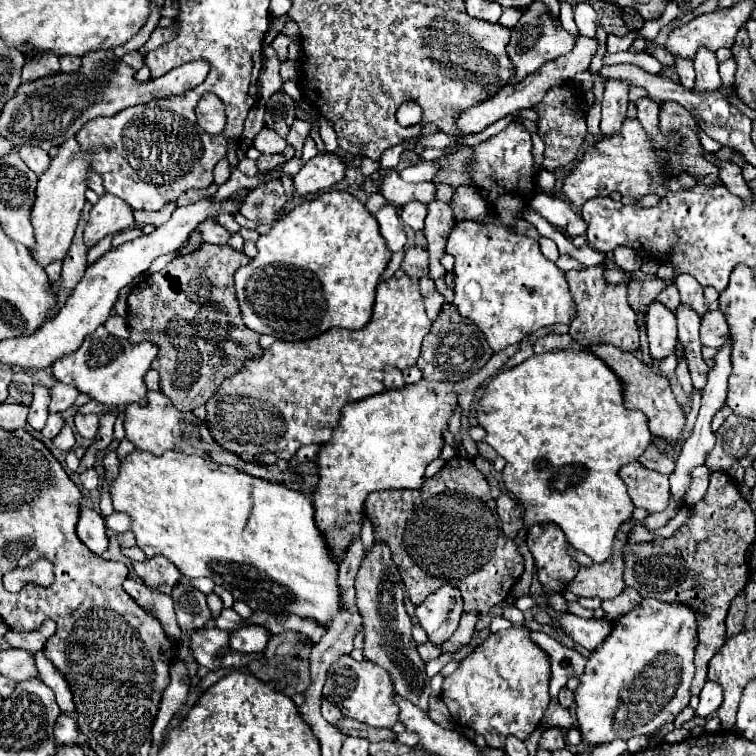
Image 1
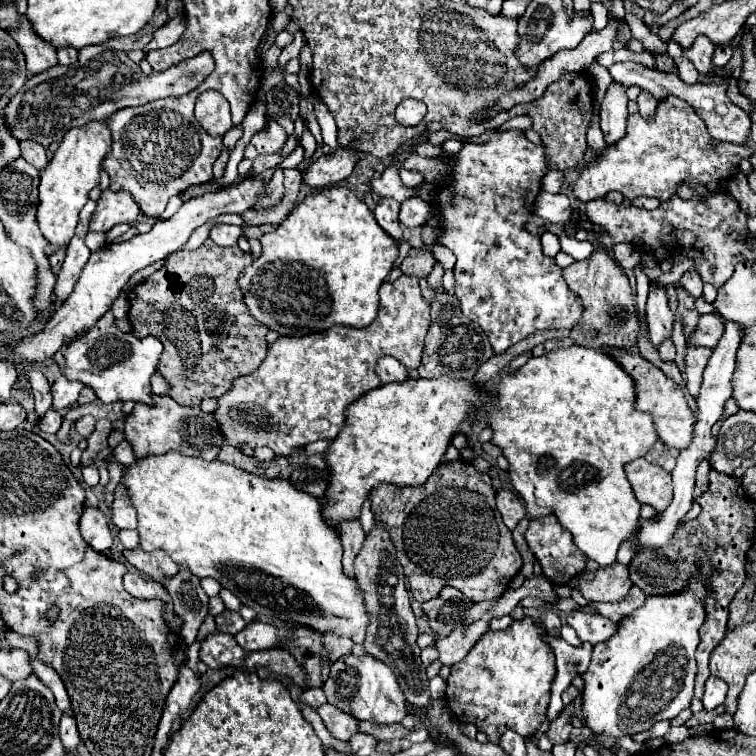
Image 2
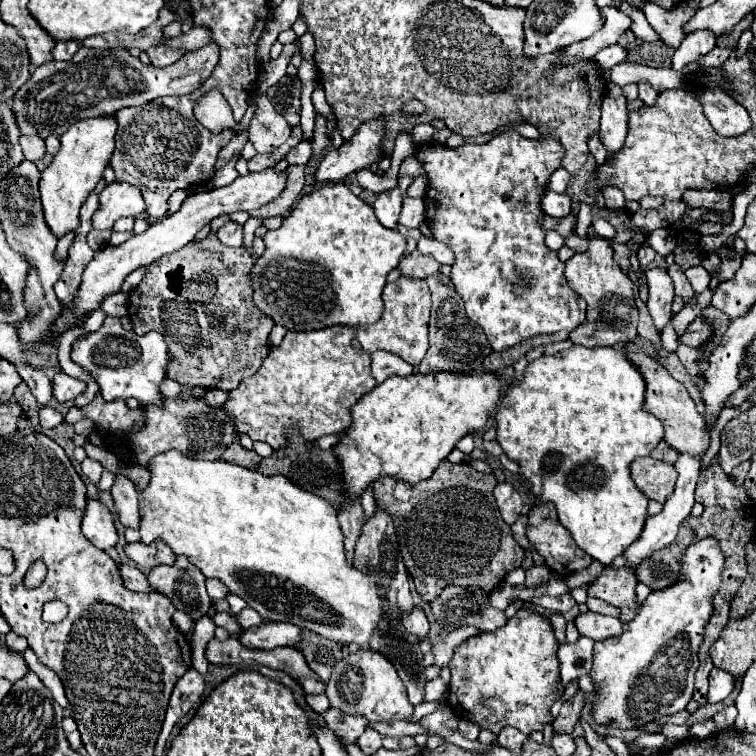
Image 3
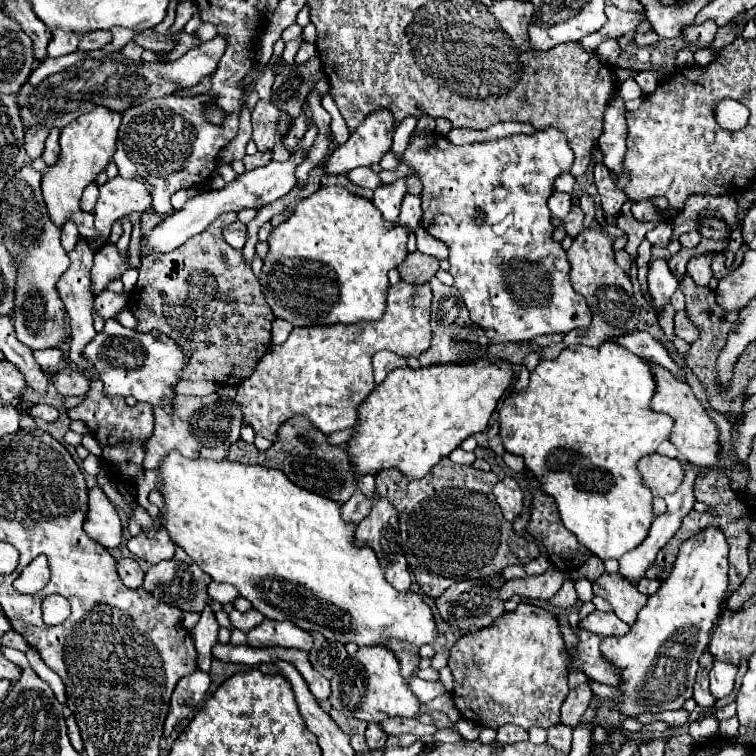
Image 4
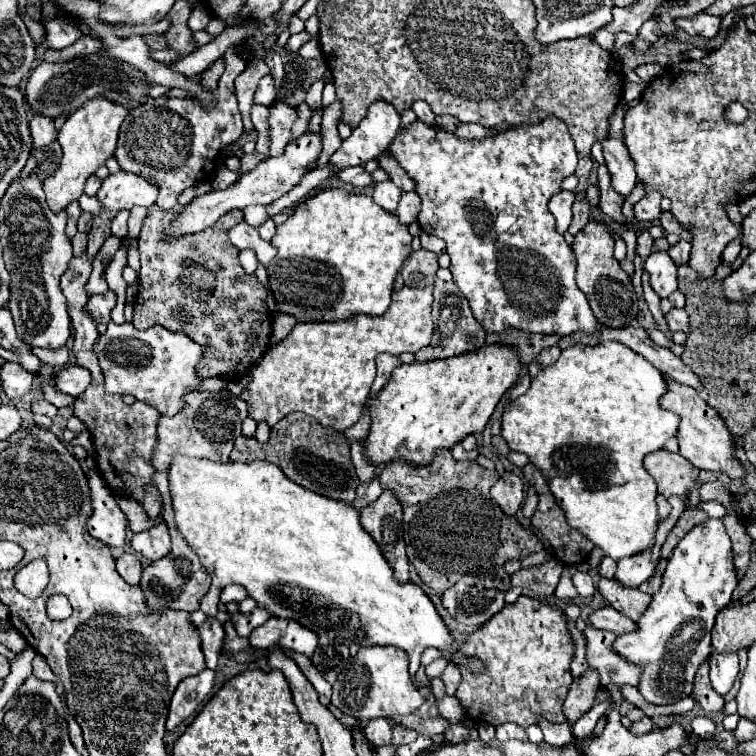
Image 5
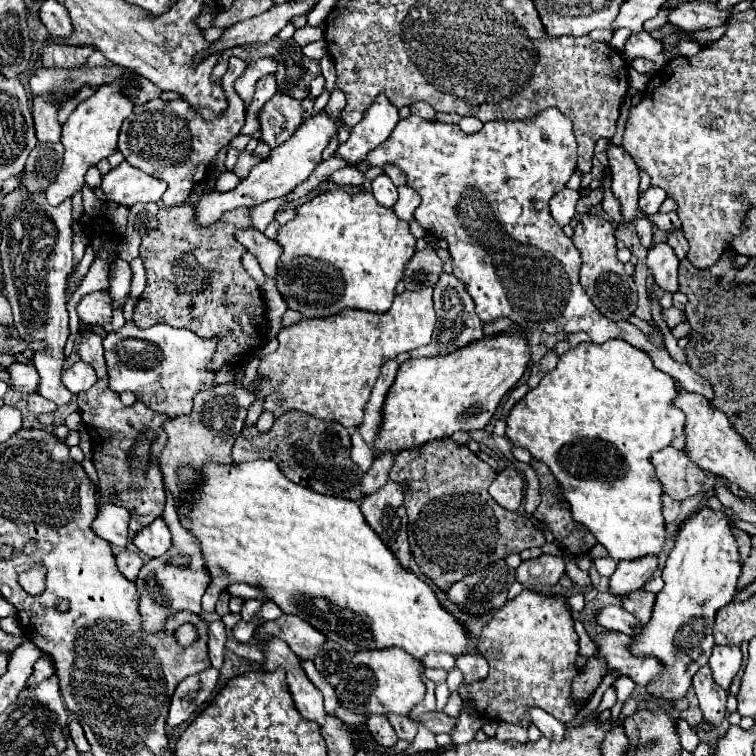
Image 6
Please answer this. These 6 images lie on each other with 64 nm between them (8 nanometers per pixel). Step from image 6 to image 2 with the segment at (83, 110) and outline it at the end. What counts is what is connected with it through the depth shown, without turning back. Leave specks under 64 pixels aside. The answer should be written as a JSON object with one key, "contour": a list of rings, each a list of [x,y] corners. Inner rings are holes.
{"contour":[[[90,122],[82,128],[72,128],[60,142],[48,166],[42,170],[38,186],[40,202],[36,210],[36,222],[40,232],[44,234],[44,240],[48,240],[48,256],[58,252],[60,248],[66,248],[72,240],[74,228],[78,224],[78,214],[88,202],[88,192],[98,184],[100,162],[104,160],[104,154],[108,154],[110,144],[110,132],[102,122]],[[89,231],[86,238],[85,243],[91,252],[95,252],[99,248],[105,246],[106,242],[106,235],[107,233],[103,232],[92,232]]]}

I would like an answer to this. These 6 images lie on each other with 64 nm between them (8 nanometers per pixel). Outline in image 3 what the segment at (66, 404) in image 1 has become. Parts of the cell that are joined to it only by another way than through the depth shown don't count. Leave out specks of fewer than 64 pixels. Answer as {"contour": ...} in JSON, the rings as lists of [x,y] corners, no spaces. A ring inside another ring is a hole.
{"contour":[[[58,372],[52,380],[52,388],[54,388],[54,398],[64,404],[64,402],[72,402],[76,396],[80,396],[86,388],[86,382],[66,376],[64,372]]]}

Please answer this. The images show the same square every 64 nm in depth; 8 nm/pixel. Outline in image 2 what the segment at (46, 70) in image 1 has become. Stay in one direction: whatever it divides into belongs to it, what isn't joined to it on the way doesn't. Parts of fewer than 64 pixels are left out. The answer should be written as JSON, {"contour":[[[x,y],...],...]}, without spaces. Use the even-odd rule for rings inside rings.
{"contour":[[[22,20],[22,26],[12,32],[12,38],[18,42],[20,50],[26,56],[26,68],[28,68],[28,76],[36,76],[52,66],[58,64],[56,58],[56,48],[52,48],[52,44],[46,44],[44,40],[40,40],[34,32],[32,26],[28,24],[28,20]]]}

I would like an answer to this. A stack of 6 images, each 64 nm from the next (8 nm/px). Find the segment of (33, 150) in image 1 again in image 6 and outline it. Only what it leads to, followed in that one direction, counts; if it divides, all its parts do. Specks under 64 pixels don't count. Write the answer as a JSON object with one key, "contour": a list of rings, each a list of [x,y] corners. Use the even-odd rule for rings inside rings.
{"contour":[[[34,98],[32,118],[34,118],[34,128],[36,128],[38,142],[60,142],[60,130],[62,130],[62,126],[56,120],[58,108],[60,108],[60,104],[46,102],[44,98]]]}

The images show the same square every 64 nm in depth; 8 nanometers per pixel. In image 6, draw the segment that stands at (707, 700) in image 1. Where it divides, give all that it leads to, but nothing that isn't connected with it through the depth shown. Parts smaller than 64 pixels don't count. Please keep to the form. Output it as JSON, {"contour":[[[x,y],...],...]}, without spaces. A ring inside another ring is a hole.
{"contour":[[[714,646],[714,652],[708,664],[712,668],[712,678],[716,680],[716,684],[728,690],[734,676],[740,670],[742,652],[738,646]]]}

